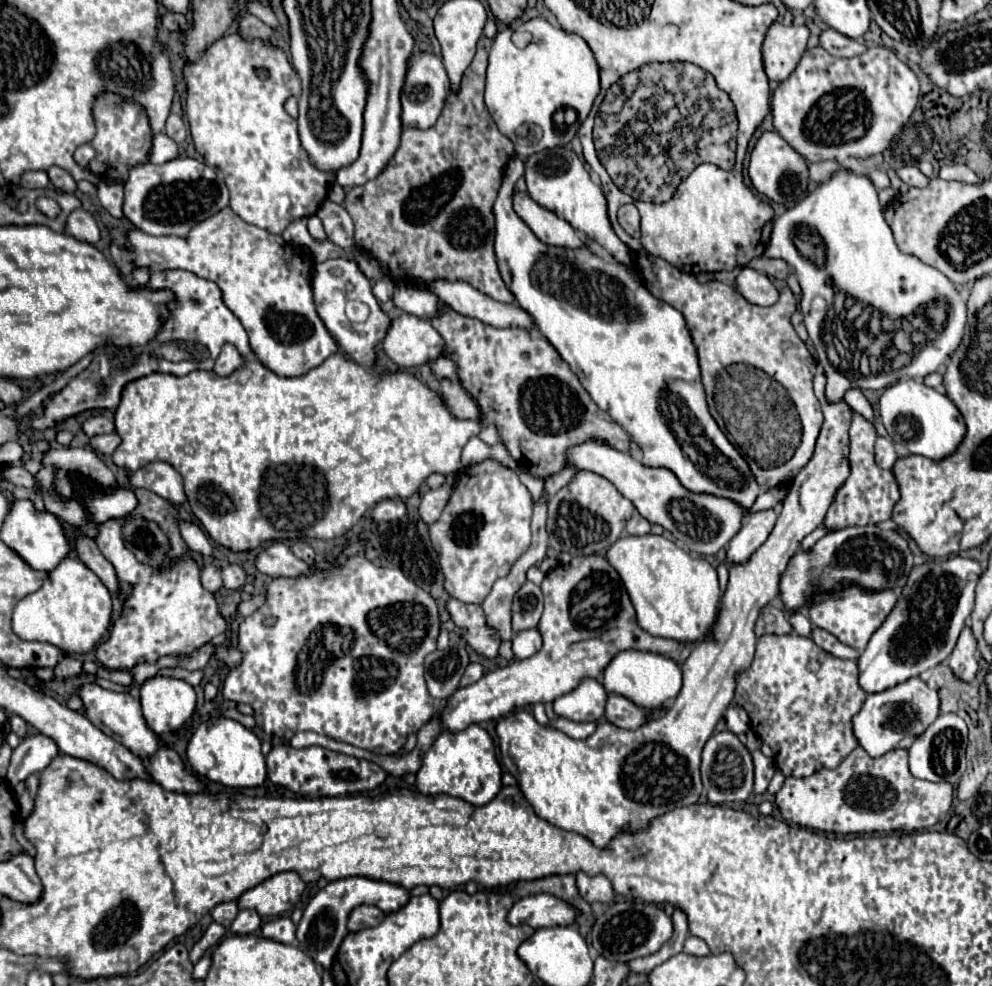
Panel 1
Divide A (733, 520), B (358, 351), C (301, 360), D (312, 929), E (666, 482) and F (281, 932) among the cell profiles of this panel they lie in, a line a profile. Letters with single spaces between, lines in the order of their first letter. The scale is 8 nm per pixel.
A E
B
C
D
F

